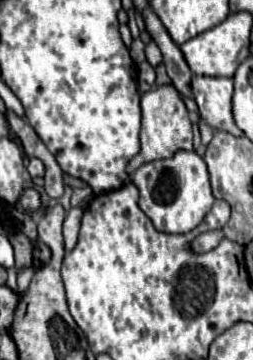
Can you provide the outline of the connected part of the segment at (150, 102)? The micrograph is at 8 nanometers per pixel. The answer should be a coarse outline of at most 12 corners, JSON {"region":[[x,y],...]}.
{"region":[[173,85],[141,97],[143,163],[193,149],[187,107]]}

